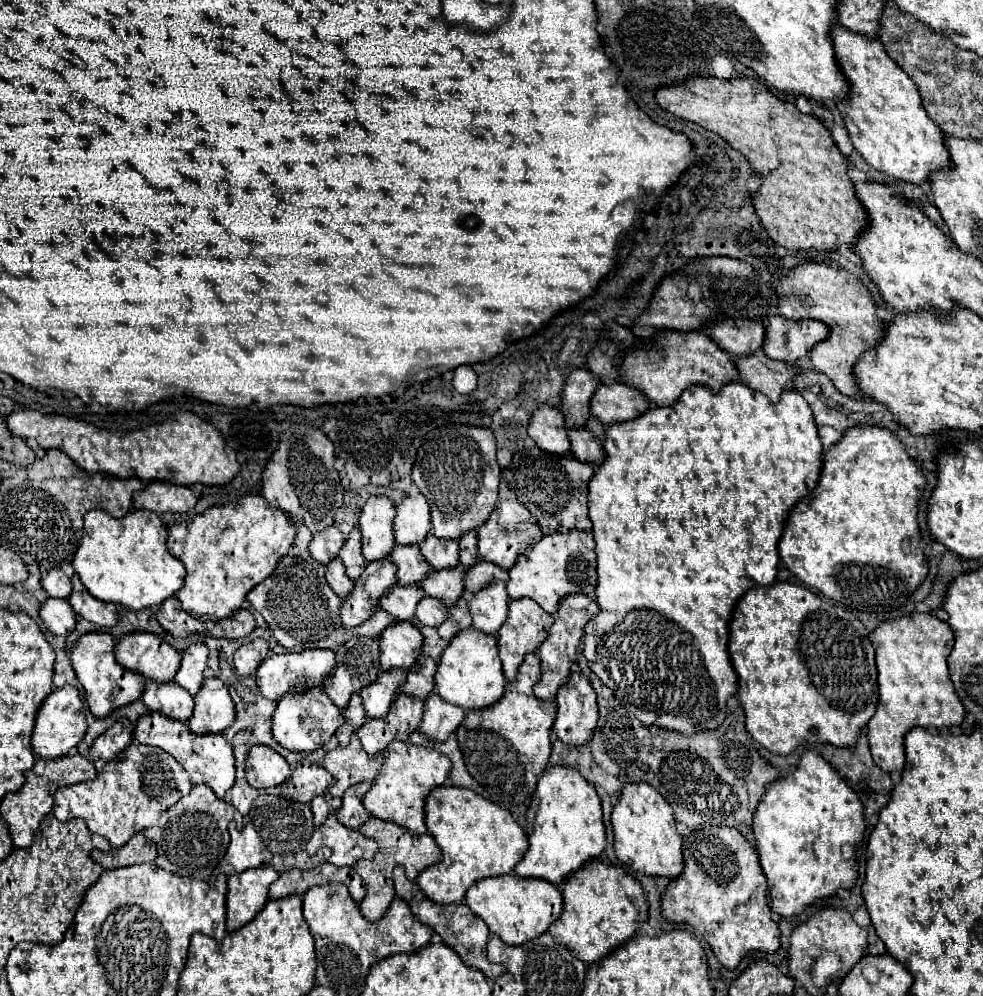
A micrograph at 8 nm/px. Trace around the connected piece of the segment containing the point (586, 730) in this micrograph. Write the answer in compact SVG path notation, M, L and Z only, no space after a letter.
M576 670L570 672L568 682L558 688L556 706L556 736L570 746L586 744L598 722L598 702L590 680Z

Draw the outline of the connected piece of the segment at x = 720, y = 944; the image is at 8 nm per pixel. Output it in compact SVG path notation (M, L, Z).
M702 824L684 834L684 870L678 878L670 880L662 894L660 912L670 922L684 922L696 928L704 940L712 946L716 958L726 968L736 968L740 958L750 950L774 952L780 946L780 930L772 918L772 910L766 902L766 876L758 864L758 854L750 842L730 826Z

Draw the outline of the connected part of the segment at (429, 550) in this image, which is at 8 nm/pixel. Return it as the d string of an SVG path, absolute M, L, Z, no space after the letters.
M428 534L424 538L424 544L420 544L420 550L426 558L426 562L432 566L432 570L442 568L456 568L460 564L458 560L458 542L448 538L436 538Z

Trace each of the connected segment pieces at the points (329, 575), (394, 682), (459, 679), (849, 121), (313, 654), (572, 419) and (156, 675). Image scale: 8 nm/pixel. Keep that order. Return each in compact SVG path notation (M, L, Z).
M334 558L334 560L330 560L330 562L326 564L326 580L328 580L330 588L332 588L340 598L346 596L348 590L352 590L352 584L354 584L354 582L348 578L346 568L344 568L344 564L340 562L340 558Z
M392 668L392 670L380 672L374 684L368 684L360 690L366 716L384 716L384 712L388 712L388 704L392 704L392 696L398 694L398 688L404 682L404 676L406 676L404 668Z
M476 628L460 630L442 652L438 670L436 670L436 686L434 692L440 694L450 704L456 704L464 710L472 708L486 708L492 706L504 692L506 678L502 674L502 664L498 658L498 646L494 634L484 634Z
M842 26L834 28L832 40L838 64L848 82L852 82L850 96L838 104L838 110L860 156L872 168L916 186L930 182L930 174L948 170L950 156L942 130L928 118L916 84L884 52L884 46Z
M322 648L304 650L304 652L298 652L298 654L274 654L274 656L268 656L258 666L256 684L258 684L258 690L264 698L278 700L282 694L286 694L290 690L304 690L304 688L322 686L324 674L328 674L334 664L336 664L334 652L332 650L322 650Z
M574 368L562 390L562 414L568 428L580 428L590 418L590 398L594 390L600 386L600 378L590 370Z
M148 632L124 634L114 648L114 656L120 666L160 682L174 680L180 668L180 654L160 636Z

